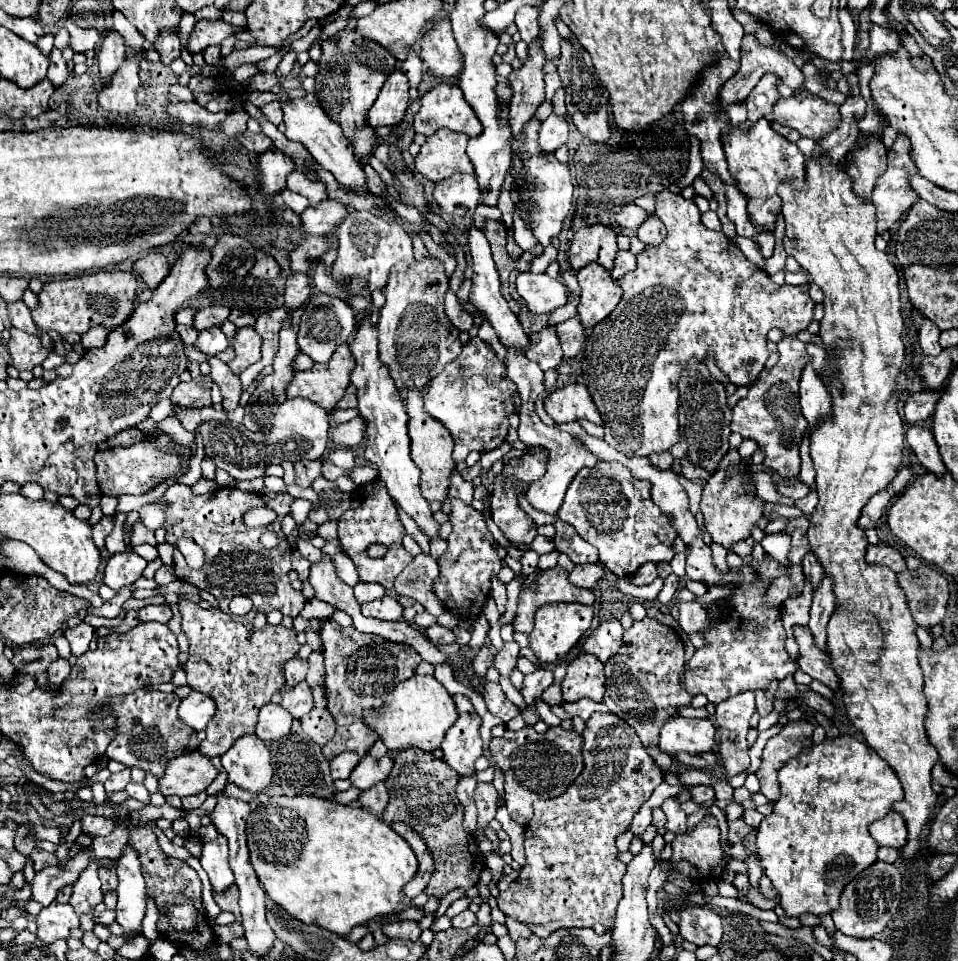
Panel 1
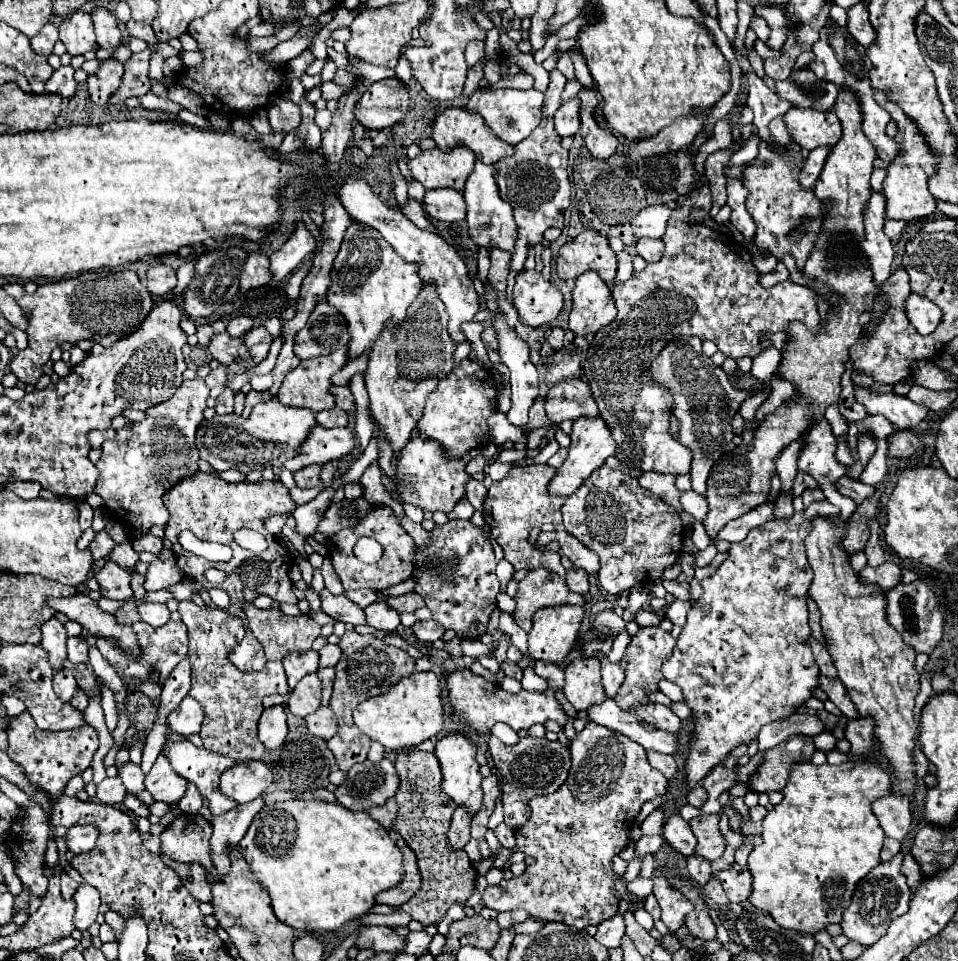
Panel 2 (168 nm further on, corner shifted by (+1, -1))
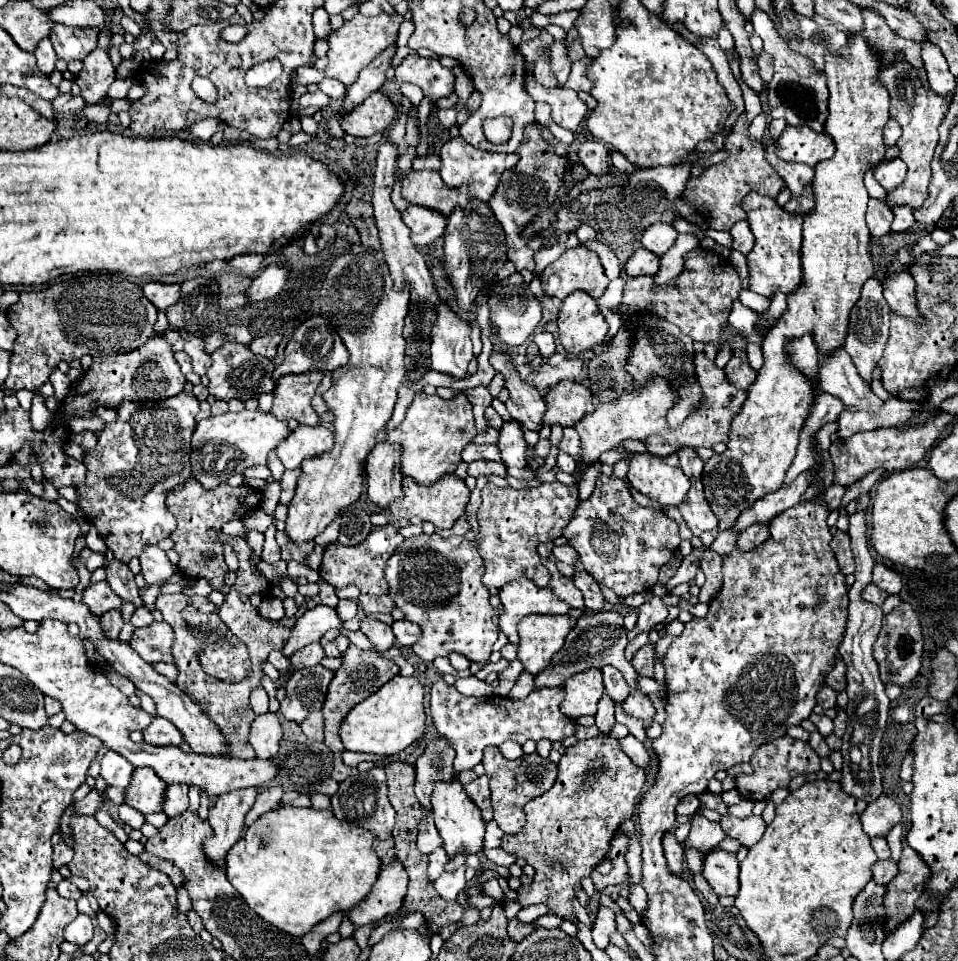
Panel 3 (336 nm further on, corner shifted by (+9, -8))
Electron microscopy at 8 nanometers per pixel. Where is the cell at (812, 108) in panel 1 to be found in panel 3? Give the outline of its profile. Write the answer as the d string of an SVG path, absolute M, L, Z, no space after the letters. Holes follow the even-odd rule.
M785 127L775 143L775 153L783 161L815 167L819 161L829 159L835 153L835 145L827 133L815 133L807 127Z

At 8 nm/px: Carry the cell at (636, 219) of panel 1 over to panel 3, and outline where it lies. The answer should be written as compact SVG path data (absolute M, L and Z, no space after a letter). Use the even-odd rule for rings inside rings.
M653 223L645 233L643 233L643 247L653 251L655 255L665 255L667 249L675 243L677 231L669 223Z

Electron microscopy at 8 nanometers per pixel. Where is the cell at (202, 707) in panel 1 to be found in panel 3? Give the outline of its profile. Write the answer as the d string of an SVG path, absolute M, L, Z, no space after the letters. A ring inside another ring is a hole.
M155 717L153 723L143 731L143 741L161 747L161 745L179 745L183 737L179 737L179 729L175 729L171 721L163 721L163 717Z

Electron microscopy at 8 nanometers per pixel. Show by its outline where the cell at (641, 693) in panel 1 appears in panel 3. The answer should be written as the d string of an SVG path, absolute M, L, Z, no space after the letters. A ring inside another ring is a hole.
M647 643L643 649L637 651L637 655L631 661L631 665L637 669L639 675L653 677L653 661L655 661L655 645Z

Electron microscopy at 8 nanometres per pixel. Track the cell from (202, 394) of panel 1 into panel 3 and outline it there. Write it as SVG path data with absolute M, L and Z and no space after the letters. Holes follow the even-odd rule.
M179 393L179 395L175 395L175 397L169 397L169 399L163 399L163 401L155 401L155 403L149 403L149 401L147 401L147 403L135 403L135 401L123 399L123 401L115 407L115 411L117 411L117 421L105 423L105 427L95 433L95 435L97 435L97 445L95 445L93 449L89 449L89 451L83 453L83 465L87 467L87 477L85 477L85 483L81 483L79 489L77 489L77 497L79 497L79 499L77 499L77 507L83 511L85 519L95 525L95 529L99 531L99 537L101 537L101 539L107 543L107 547L113 551L115 559L121 561L121 563L129 563L133 557L139 557L141 551L143 551L147 545L157 545L157 541L169 537L169 535L175 531L175 527L177 527L175 517L169 513L169 509L167 509L167 505L165 505L165 497L167 497L167 493L169 493L175 485L179 485L179 483L183 483L183 481L187 481L187 479L191 477L189 453L191 453L191 435L193 435L193 431L195 431L195 415L199 413L199 401L195 399L193 393Z

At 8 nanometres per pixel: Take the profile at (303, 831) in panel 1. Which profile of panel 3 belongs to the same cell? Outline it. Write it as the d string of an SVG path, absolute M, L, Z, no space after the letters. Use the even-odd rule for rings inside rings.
M283 807L261 815L251 827L247 827L241 841L235 843L227 853L225 873L229 883L243 895L247 905L261 919L285 933L303 937L319 921L327 919L339 909L349 911L371 891L381 871L381 861L371 845L373 835L367 829L339 821L331 809L317 811L313 807Z

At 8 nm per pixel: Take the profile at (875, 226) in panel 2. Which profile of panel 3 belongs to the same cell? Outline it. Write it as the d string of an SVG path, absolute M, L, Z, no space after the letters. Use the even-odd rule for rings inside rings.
M869 279L863 289L861 289L861 299L855 303L855 307L851 309L851 319L849 319L849 331L845 337L845 351L851 355L859 375L871 383L871 371L875 369L875 365L879 363L879 359L883 357L885 351L885 343L889 337L889 305L883 297L883 287L879 279Z

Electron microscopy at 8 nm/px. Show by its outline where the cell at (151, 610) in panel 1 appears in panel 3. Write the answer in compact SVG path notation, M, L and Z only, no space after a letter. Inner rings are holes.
M147 607L135 609L135 613L133 613L133 617L131 617L131 623L133 623L135 627L147 627L147 625L151 625L151 621L153 621L153 615L151 615L151 611L149 611Z

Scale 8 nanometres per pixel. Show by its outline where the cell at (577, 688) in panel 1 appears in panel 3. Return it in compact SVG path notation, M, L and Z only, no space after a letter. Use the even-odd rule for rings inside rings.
M587 669L571 681L565 681L565 701L561 703L561 713L569 719L579 719L583 715L595 715L597 703L603 697L605 687L599 669Z

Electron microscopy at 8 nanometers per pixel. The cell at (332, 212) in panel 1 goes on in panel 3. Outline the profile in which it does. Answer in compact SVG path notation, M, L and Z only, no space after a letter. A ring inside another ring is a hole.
M265 267L247 289L247 303L257 303L263 299L275 297L287 281L287 269L283 267Z

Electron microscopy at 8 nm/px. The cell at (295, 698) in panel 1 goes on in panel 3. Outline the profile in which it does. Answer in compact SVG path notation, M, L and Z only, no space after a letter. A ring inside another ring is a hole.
M313 665L313 667L303 667L291 673L287 681L287 695L281 701L281 713L295 721L301 723L311 711L323 709L325 695L329 681L333 679L333 671L325 669L323 665Z

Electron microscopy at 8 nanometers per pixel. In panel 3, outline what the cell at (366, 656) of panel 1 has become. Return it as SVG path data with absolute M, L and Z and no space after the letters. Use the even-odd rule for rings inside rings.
M351 645L345 653L343 653L343 665L335 671L333 681L329 683L329 693L327 693L327 701L323 705L323 715L325 715L325 745L335 753L335 769L331 773L331 777L335 781L345 781L351 775L357 775L357 767L349 767L341 761L341 751L343 751L343 743L339 741L339 721L343 721L343 715L349 713L349 709L353 709L357 703L361 703L363 699L367 699L371 693L375 693L381 685L385 685L389 679L393 679L399 673L399 667L391 661L381 657L377 651L363 651L355 645Z

